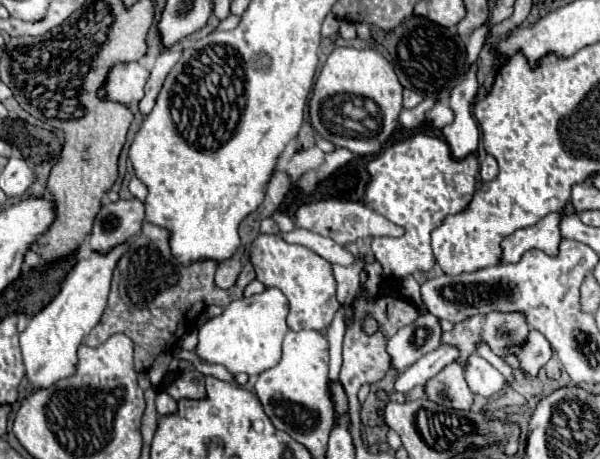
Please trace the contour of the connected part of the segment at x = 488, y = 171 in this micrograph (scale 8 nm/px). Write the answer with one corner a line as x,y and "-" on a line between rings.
488,155
488,157
480,163
480,177
482,177
482,181
492,181
496,175
498,175
498,165
496,165
494,157

